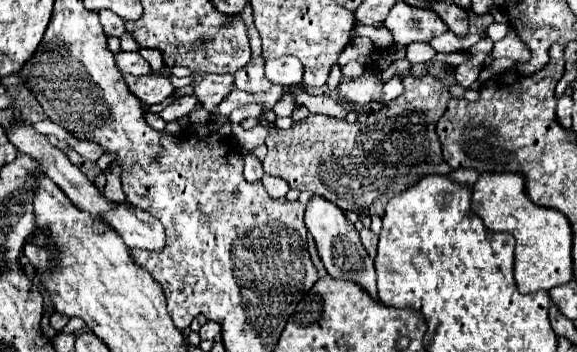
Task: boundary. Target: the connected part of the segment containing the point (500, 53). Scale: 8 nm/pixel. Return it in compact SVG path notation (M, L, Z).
M508 27L508 35L502 41L494 43L490 56L493 58L506 57L512 59L514 63L524 63L524 61L530 61L530 59L526 59L526 57L530 57L528 51L530 49L524 47L524 43L520 43L518 33L512 27Z

